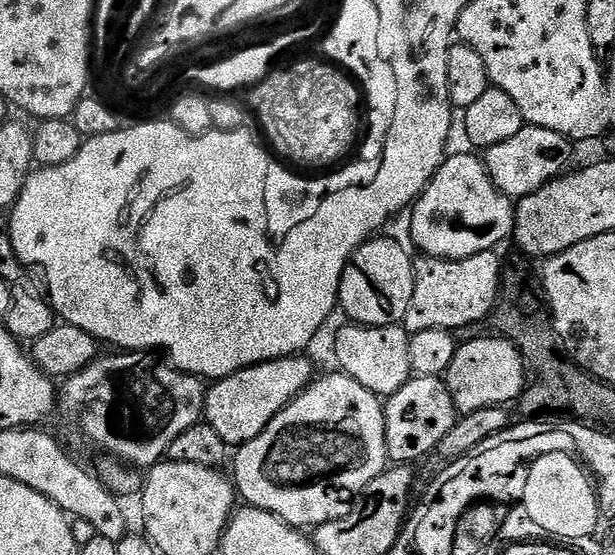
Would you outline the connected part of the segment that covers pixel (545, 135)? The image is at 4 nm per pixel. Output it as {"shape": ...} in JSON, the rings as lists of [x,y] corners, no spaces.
{"shape":[[[524,126],[520,134],[508,138],[508,142],[500,142],[500,146],[485,149],[484,163],[494,185],[511,201],[517,202],[563,175],[571,167],[574,149],[575,145],[555,130]]]}

